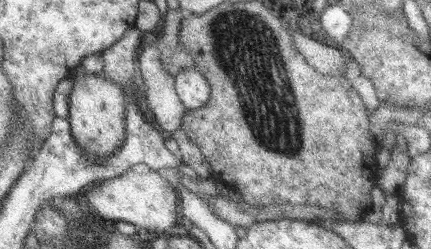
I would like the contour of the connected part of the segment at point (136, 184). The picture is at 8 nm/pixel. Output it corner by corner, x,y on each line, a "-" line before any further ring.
138,164
128,173
108,179
100,186
94,186
94,189
86,192
84,198
94,214
112,223
124,221
132,223
139,230
167,232
174,224
180,222
180,202
176,194
176,189
166,178
148,169
148,166

